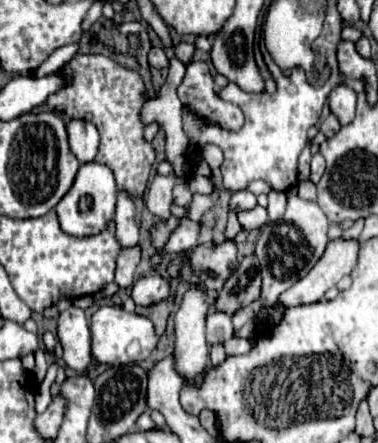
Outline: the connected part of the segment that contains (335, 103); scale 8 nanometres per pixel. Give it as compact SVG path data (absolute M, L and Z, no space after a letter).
M339 84L329 94L329 108L339 118L341 126L345 126L345 124L349 124L353 120L353 116L355 116L355 102L357 102L357 94L351 88L347 88L345 84Z

